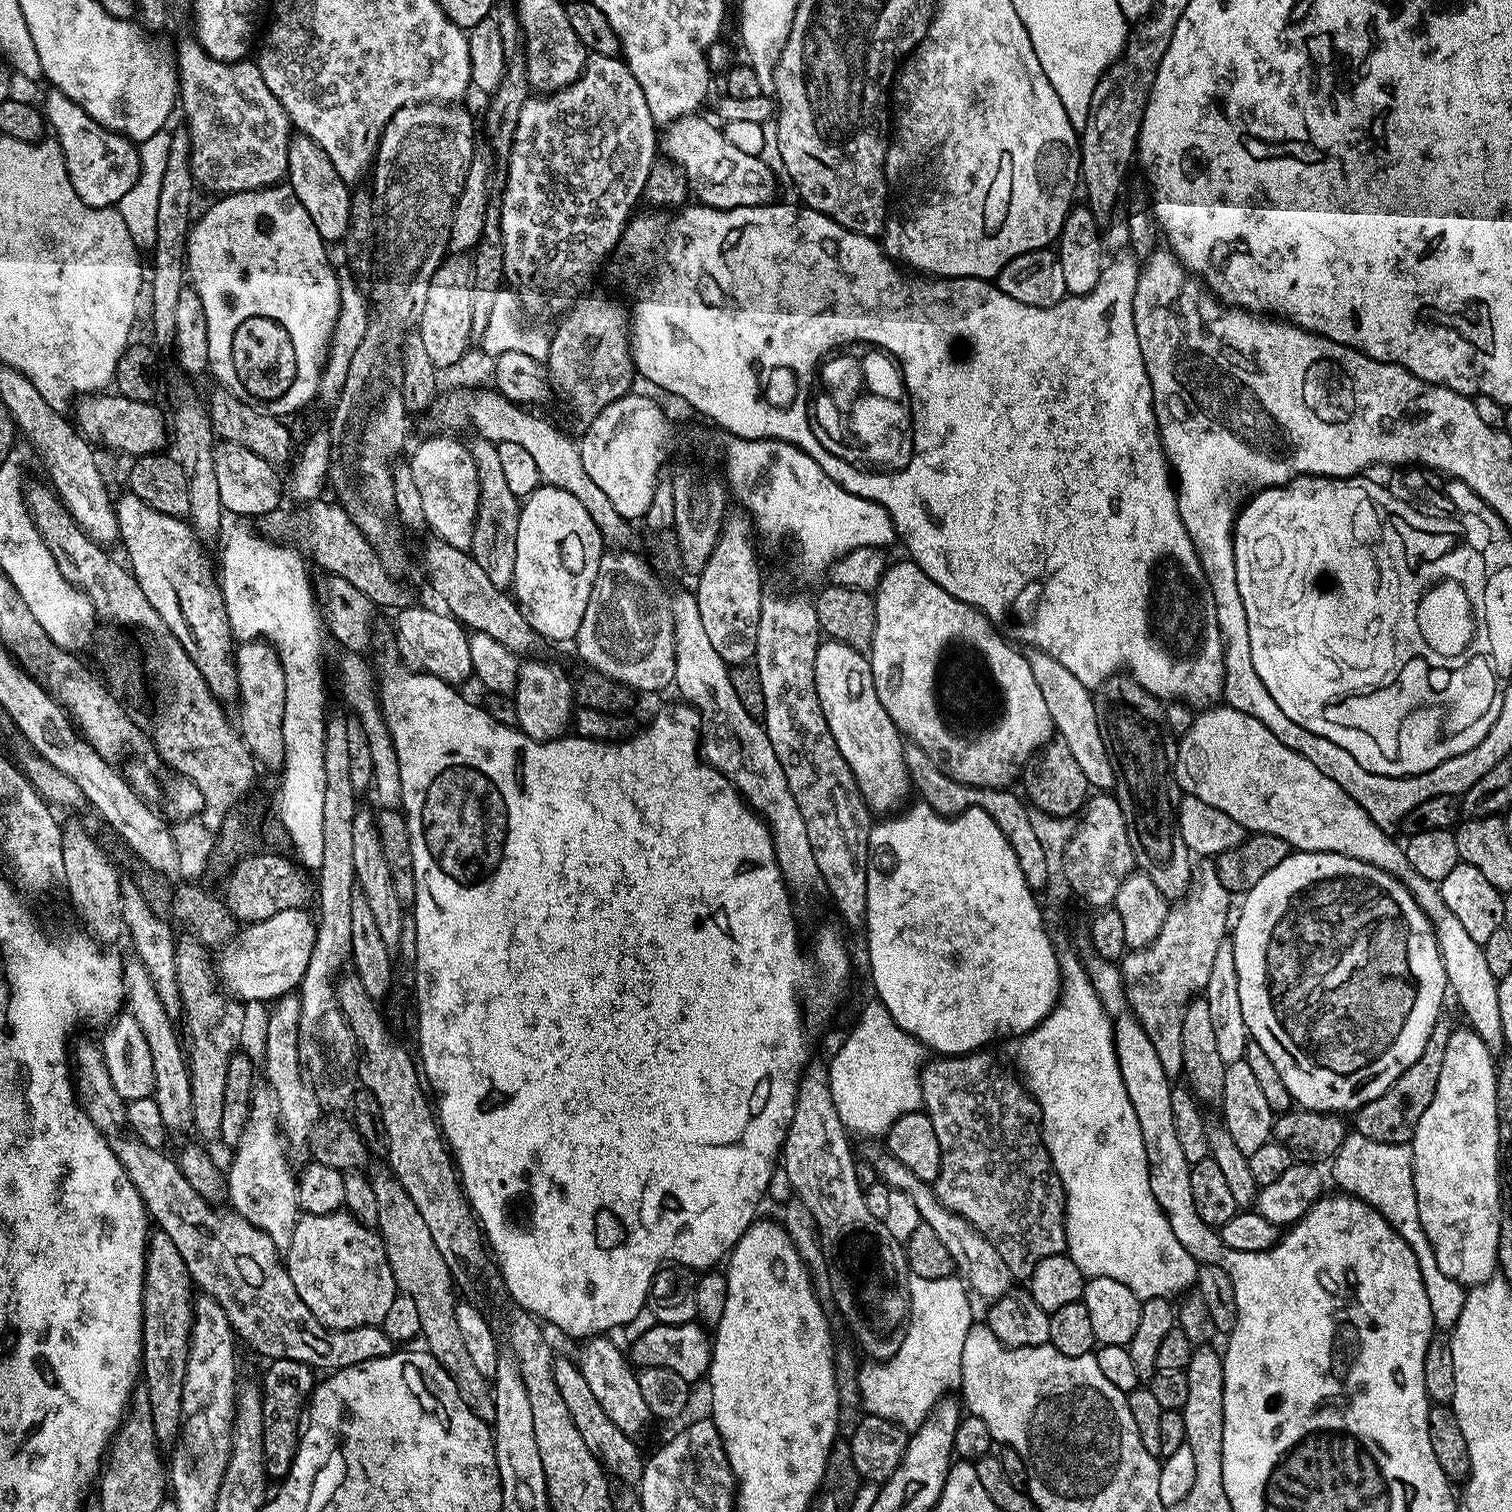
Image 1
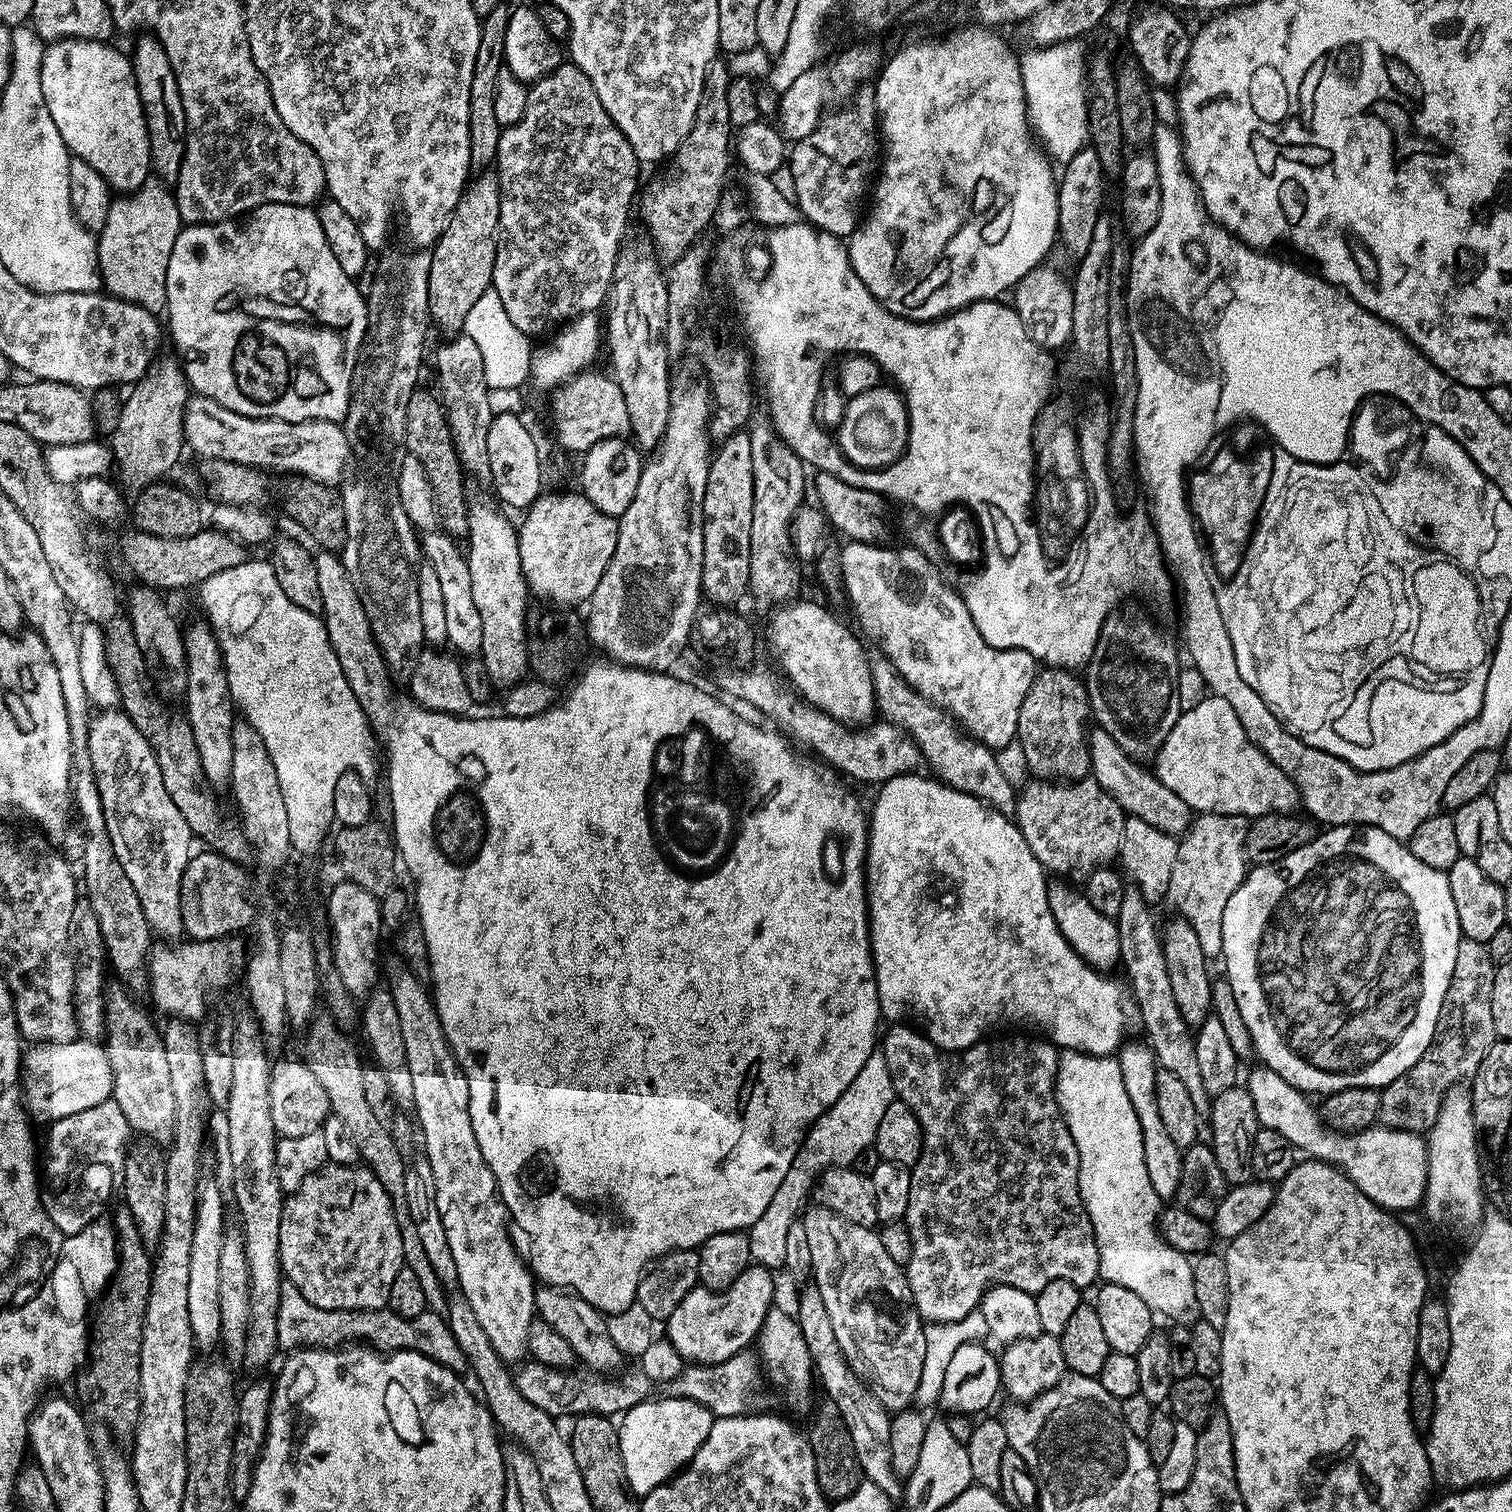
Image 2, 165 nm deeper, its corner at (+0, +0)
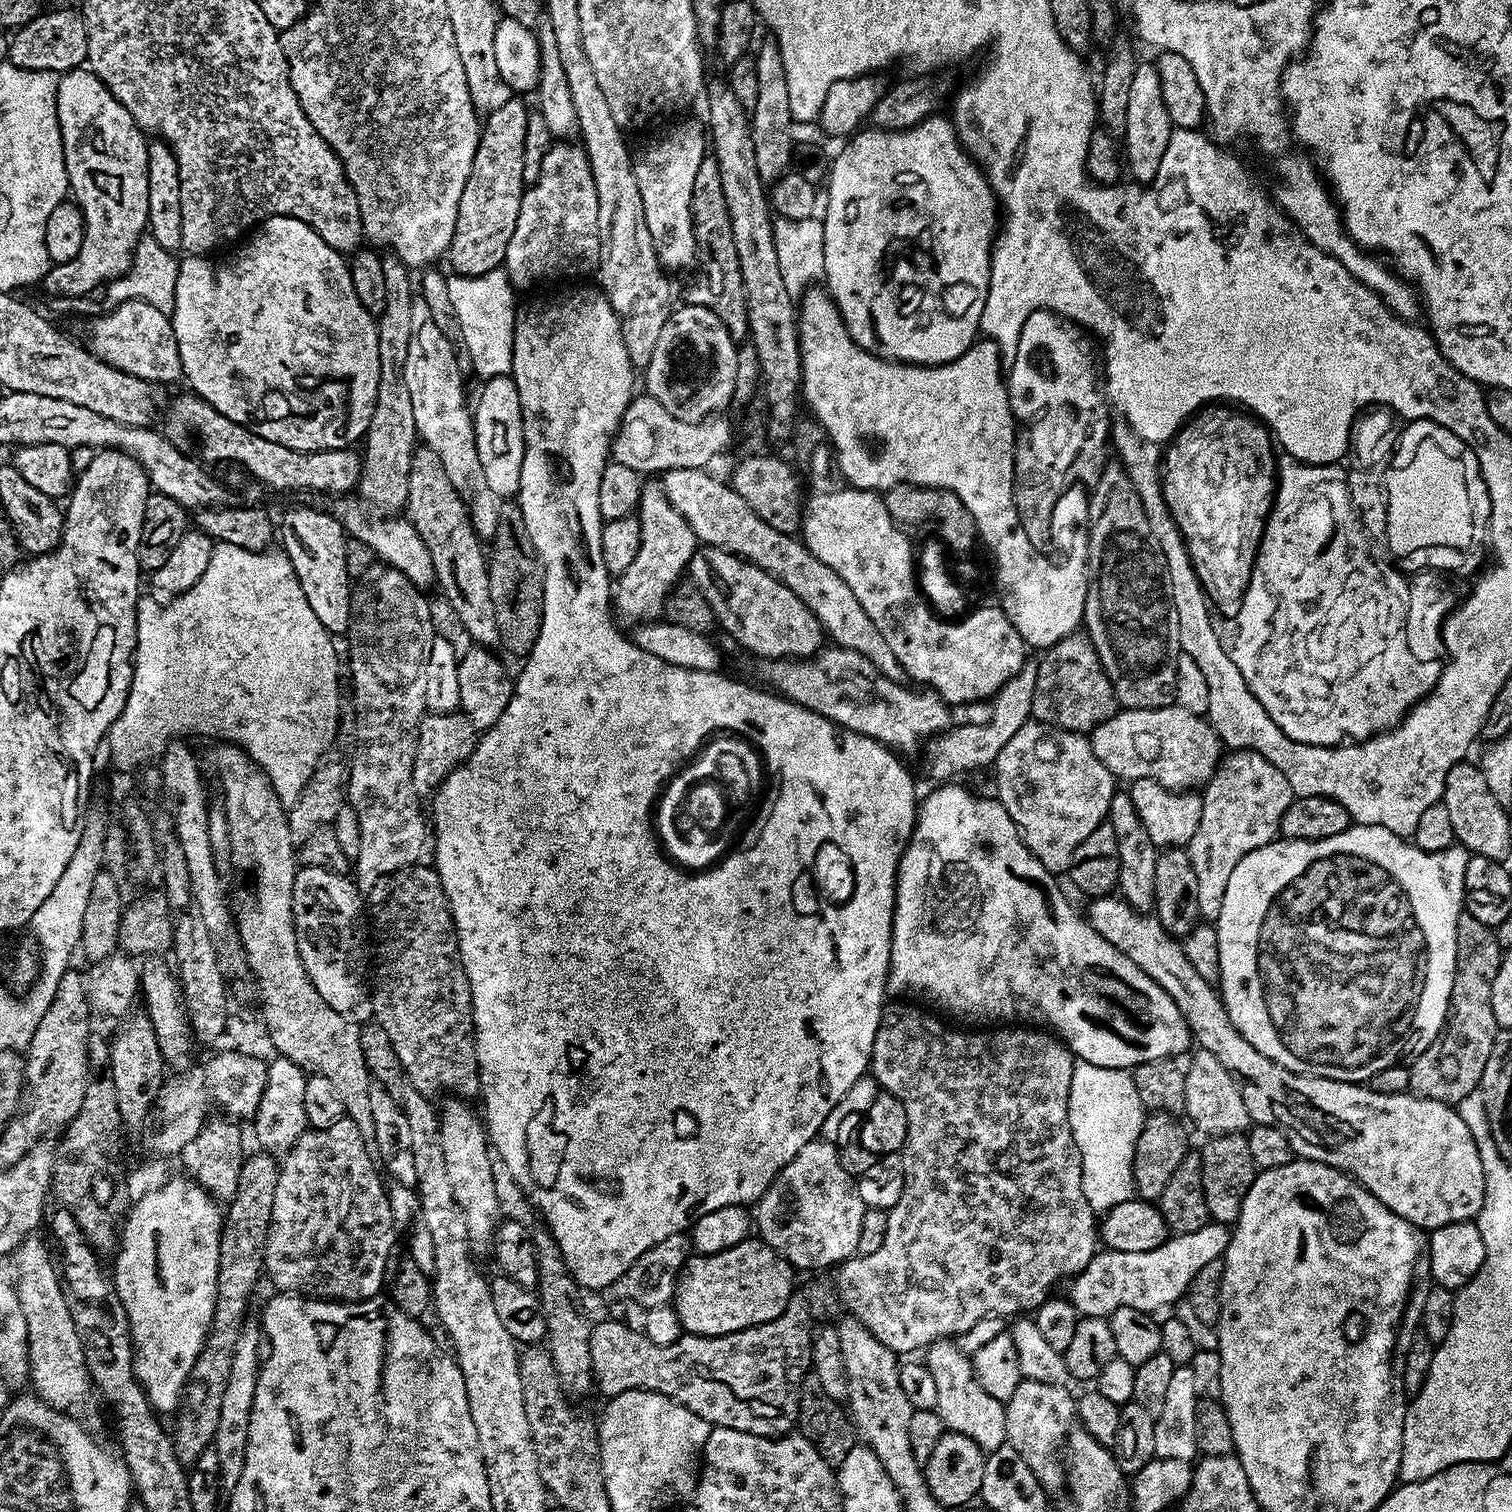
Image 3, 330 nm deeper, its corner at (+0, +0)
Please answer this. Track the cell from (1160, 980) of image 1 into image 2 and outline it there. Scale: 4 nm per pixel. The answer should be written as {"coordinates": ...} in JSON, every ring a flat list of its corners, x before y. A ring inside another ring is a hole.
{"coordinates":[[1206,812,1197,815,1178,843,1178,858,1174,858,1174,870,1170,873,1170,890,1167,903,1177,908,1179,915,1188,920,1202,942,1204,955,1219,957,1222,946,1222,914,1226,914,1226,902,1230,894,1238,890,1246,875,1244,843,1248,833,1249,817,1227,816]]}

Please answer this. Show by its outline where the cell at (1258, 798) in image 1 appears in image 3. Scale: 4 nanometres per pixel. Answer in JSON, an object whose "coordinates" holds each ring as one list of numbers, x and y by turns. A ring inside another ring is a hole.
{"coordinates":[[1175,702,1167,708,1125,708,1117,711,1090,733,1090,743,1098,762,1121,781,1153,780,1169,790,1196,790,1208,783,1222,761,1222,745,1216,731,1203,715,1180,708]]}

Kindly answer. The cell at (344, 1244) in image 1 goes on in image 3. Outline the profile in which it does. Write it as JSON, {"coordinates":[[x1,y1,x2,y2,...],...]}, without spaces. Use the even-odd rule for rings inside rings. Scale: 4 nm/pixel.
{"coordinates":[[347,1118,334,1122,334,1126,325,1128,309,1128,294,1142,287,1156,283,1157,280,1164,280,1177,278,1178,278,1190,274,1190,274,1214,268,1231,268,1241,264,1251,264,1272,272,1279,275,1291,280,1294,299,1294,309,1298,322,1300,334,1300,337,1302,355,1302,358,1300,371,1300,381,1295,384,1288,384,1271,386,1270,386,1258,394,1251,395,1240,398,1240,398,1229,394,1218,390,1214,390,1202,388,1201,388,1189,385,1181,380,1181,381,1169,374,1159,373,1153,366,1150,362,1134,358,1126]]}

